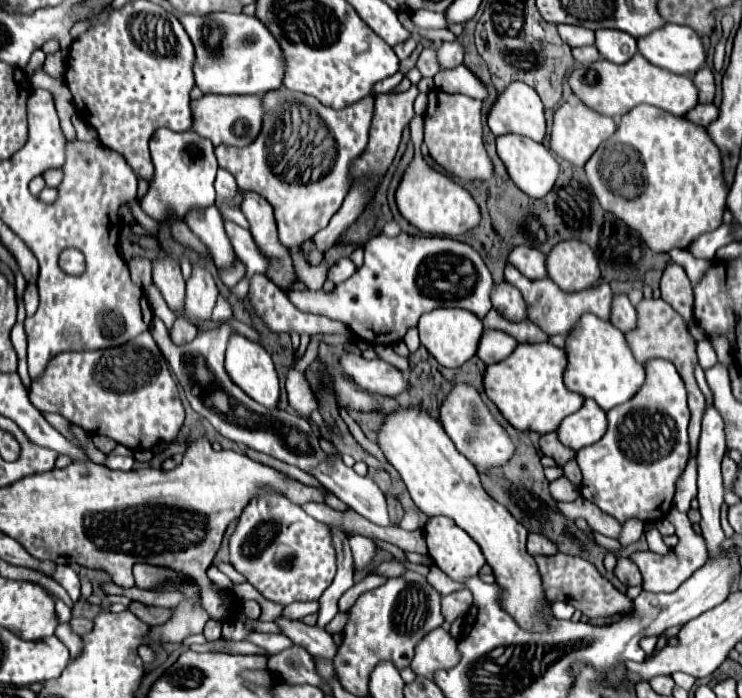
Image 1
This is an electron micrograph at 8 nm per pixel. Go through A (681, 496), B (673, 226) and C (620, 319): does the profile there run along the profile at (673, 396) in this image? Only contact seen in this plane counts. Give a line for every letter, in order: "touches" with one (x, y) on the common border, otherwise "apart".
A: touches (677, 479)
B: apart
C: apart

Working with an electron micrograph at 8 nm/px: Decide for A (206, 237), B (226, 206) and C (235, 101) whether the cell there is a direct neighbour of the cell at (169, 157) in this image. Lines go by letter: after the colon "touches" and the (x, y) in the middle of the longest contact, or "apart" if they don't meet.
A: touches (198, 210)
B: touches (214, 185)
C: touches (204, 137)

